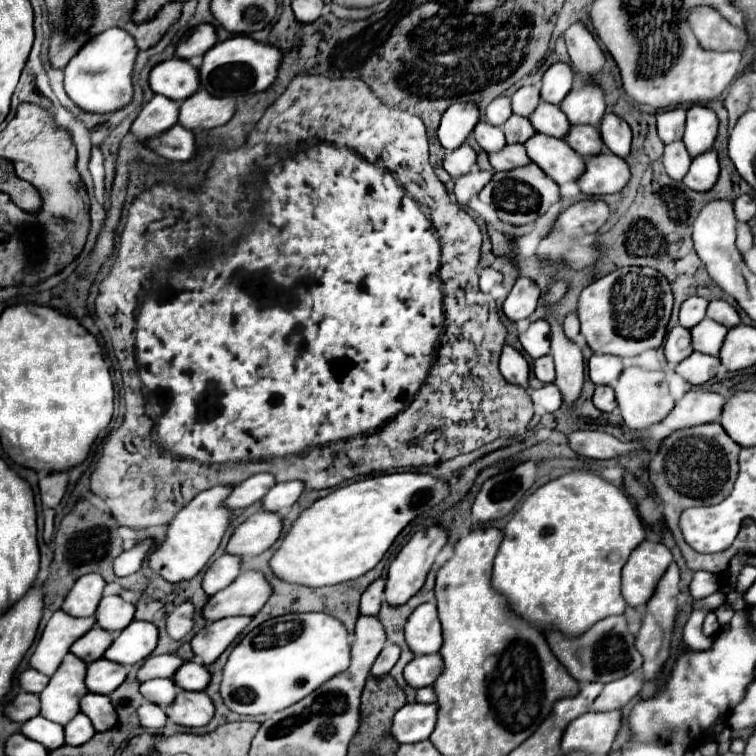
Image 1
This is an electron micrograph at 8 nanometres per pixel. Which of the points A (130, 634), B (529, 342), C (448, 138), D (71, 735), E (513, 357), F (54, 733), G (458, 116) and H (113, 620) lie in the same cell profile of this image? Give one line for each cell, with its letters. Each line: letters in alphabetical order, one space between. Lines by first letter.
A
B
C G
D
E
F
H

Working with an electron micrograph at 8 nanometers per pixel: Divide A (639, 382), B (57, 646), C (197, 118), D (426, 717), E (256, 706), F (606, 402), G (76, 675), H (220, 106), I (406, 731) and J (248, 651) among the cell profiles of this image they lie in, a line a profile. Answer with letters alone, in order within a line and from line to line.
A
B
C H
D I
E J
F
G

